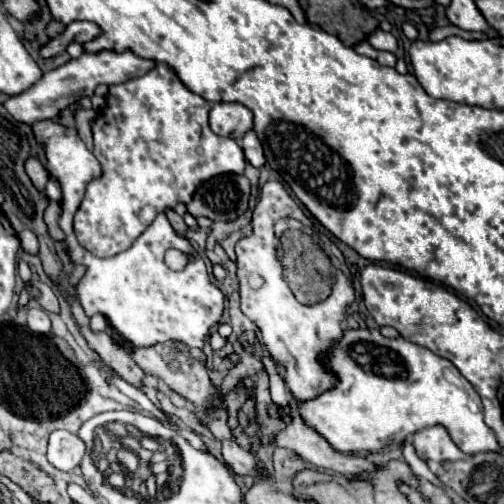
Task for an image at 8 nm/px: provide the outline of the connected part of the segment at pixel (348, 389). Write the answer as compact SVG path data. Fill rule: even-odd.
M344 329L342 337L336 339L336 341L332 343L332 347L322 353L322 365L324 365L324 369L326 369L328 373L332 373L332 375L336 377L334 387L330 387L330 389L324 391L322 395L318 395L318 397L314 397L314 399L308 399L308 401L292 401L292 407L298 409L298 413L300 413L302 421L304 421L304 425L310 427L310 429L314 429L314 431L316 431L322 439L326 439L338 453L380 451L382 447L388 447L388 445L392 445L392 443L402 443L406 437L414 435L414 433L420 431L420 429L432 427L432 425L444 425L444 427L448 429L448 433L452 435L452 441L454 441L464 453L488 453L488 451L500 453L500 451L502 451L502 445L498 443L494 431L484 423L482 401L480 401L476 389L460 375L460 371L458 371L448 359L438 357L436 353L432 353L432 351L426 349L426 347L420 347L420 345L416 345L416 343L410 343L410 341L406 341L406 339L402 339L402 337L398 337L398 339L388 339L388 337L384 337L378 329Z

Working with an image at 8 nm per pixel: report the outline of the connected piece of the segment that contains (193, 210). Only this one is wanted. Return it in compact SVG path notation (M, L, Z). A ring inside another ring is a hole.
M218 175L206 181L188 203L188 213L212 221L234 221L248 209L250 183L244 175Z

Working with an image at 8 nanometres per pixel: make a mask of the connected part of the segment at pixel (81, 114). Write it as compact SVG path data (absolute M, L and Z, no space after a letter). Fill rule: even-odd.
M78 108L74 113L78 137L86 143L88 149L92 149L92 131L90 131L90 125L92 125L92 119L94 117L96 117L96 111L94 109Z

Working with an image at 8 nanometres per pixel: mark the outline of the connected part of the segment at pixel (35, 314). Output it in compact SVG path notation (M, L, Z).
M40 307L28 309L28 327L32 327L32 331L36 331L36 333L48 335L48 333L50 333L48 313L46 313L44 309L40 309Z

